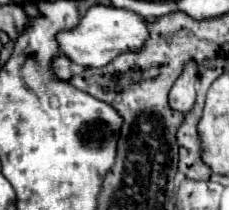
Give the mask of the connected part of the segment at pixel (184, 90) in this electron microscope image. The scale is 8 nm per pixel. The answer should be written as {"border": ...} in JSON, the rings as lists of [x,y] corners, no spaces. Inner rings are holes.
{"border":[[[188,60],[182,68],[182,74],[176,78],[170,90],[170,106],[178,112],[188,112],[196,100],[196,62]]]}

